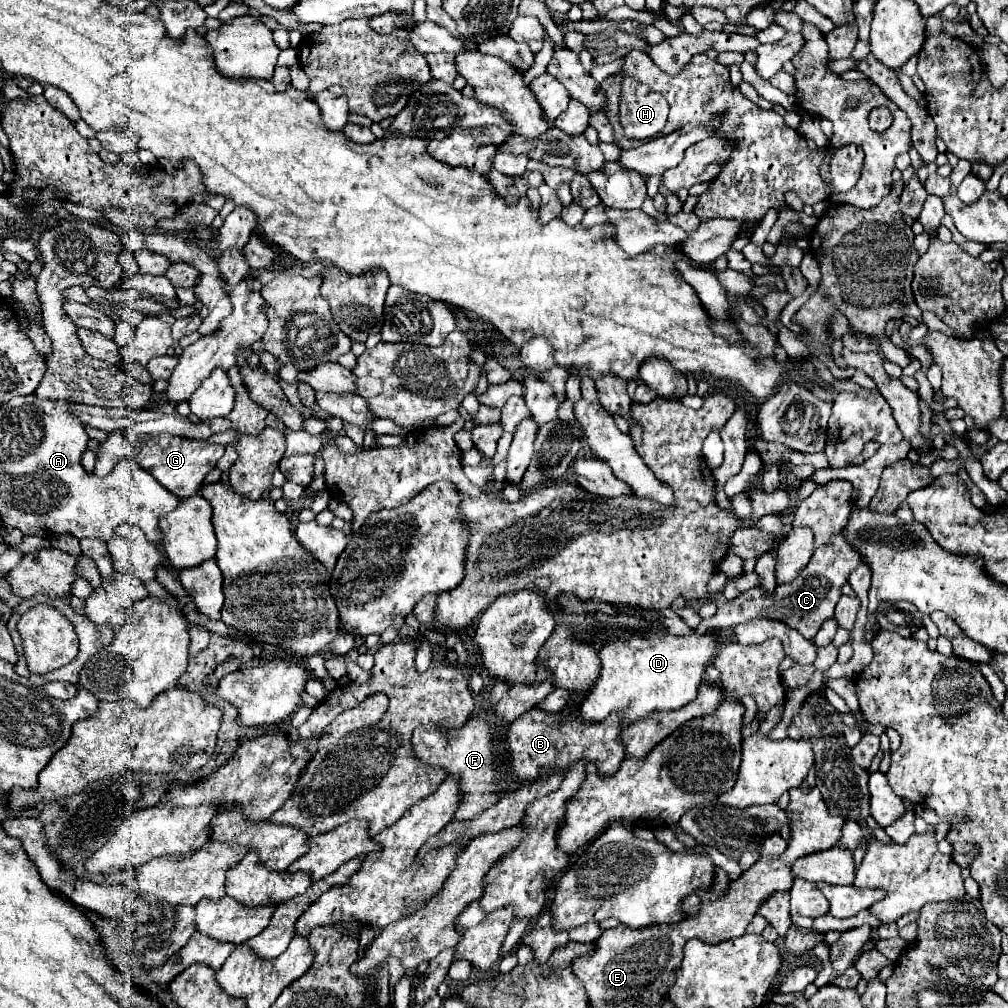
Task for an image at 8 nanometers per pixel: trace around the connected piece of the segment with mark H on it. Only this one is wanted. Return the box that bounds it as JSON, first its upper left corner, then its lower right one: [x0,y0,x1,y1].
[621,77,669,139]

